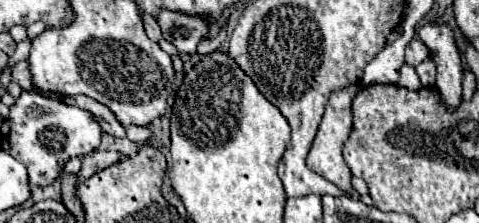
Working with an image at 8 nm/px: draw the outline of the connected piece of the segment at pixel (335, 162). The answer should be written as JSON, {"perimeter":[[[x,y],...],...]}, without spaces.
{"perimeter":[[[348,85],[344,89],[338,89],[338,91],[332,91],[330,97],[328,97],[328,105],[326,105],[326,111],[324,111],[324,117],[322,117],[322,123],[318,127],[318,133],[316,133],[316,139],[310,147],[310,153],[306,157],[306,165],[322,175],[324,179],[328,179],[330,183],[342,187],[342,189],[352,189],[350,185],[350,179],[352,179],[352,173],[348,169],[348,165],[344,163],[342,159],[342,147],[348,139],[348,133],[350,133],[350,125],[352,125],[352,115],[350,115],[350,103],[354,99],[354,95],[360,91],[360,85]]]}

